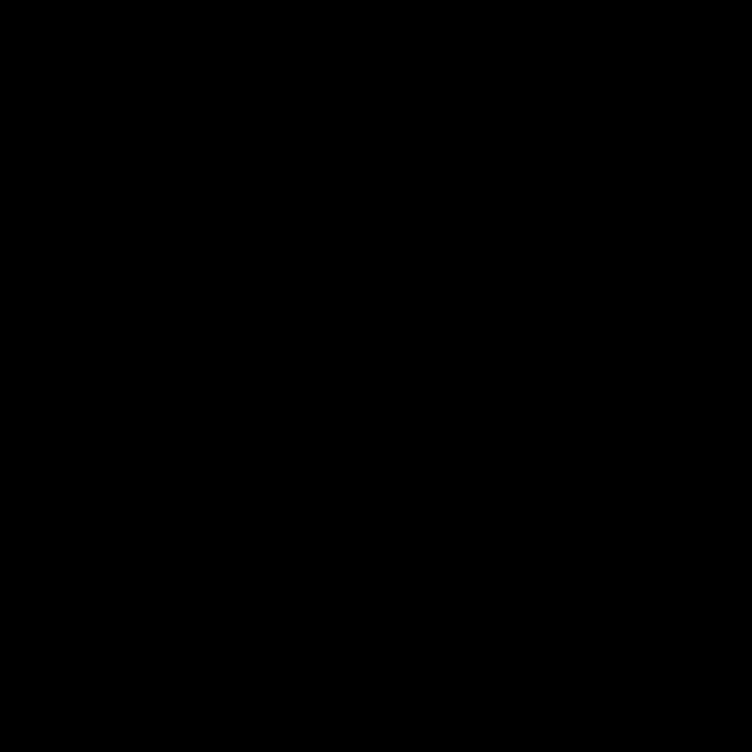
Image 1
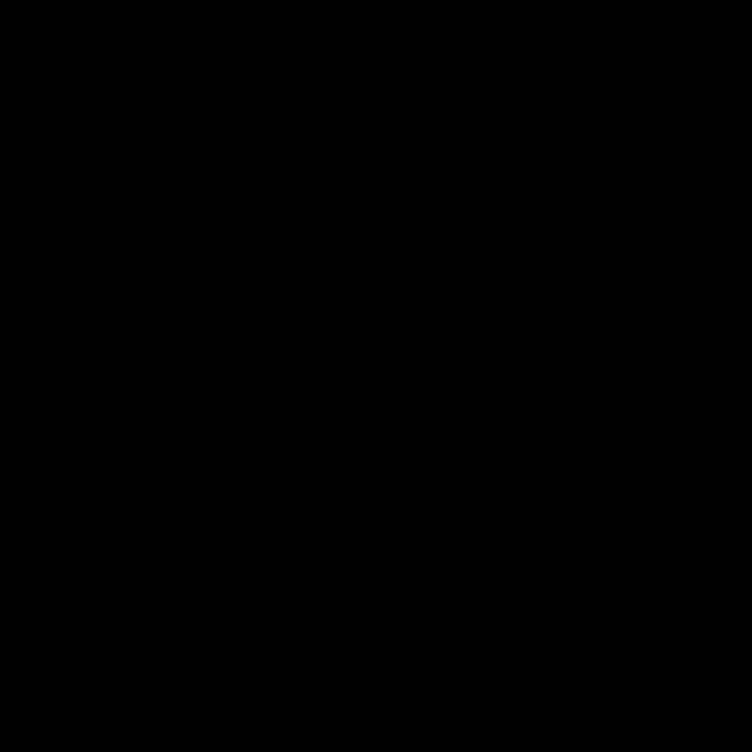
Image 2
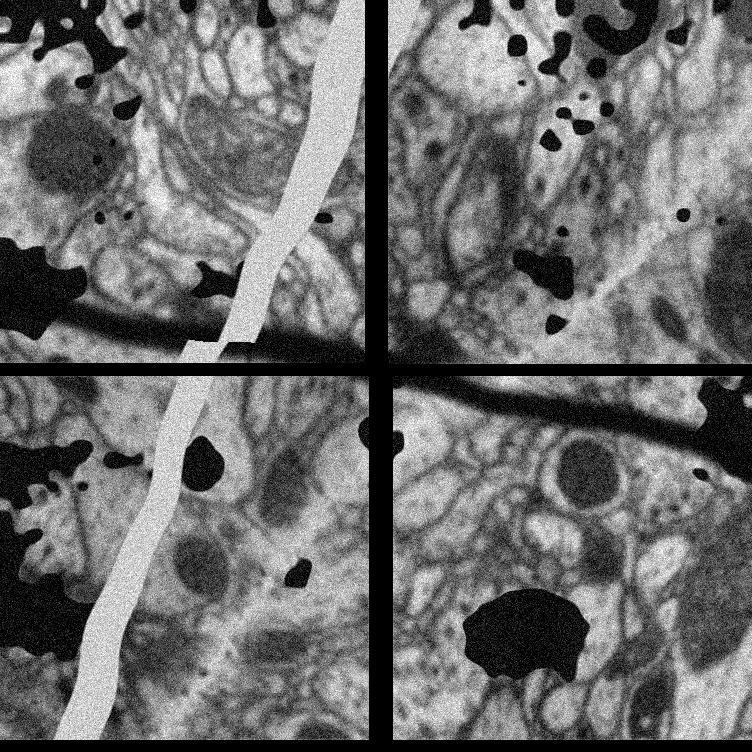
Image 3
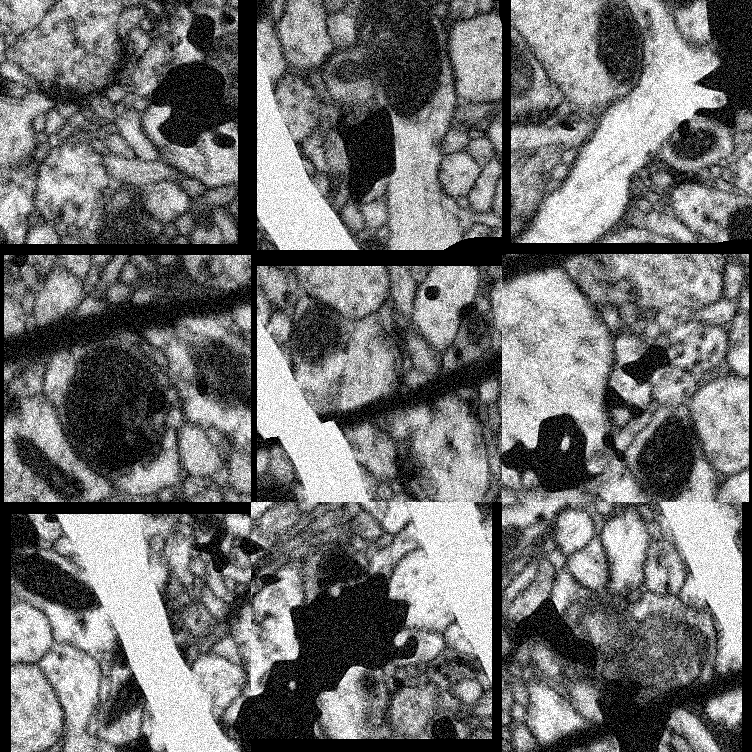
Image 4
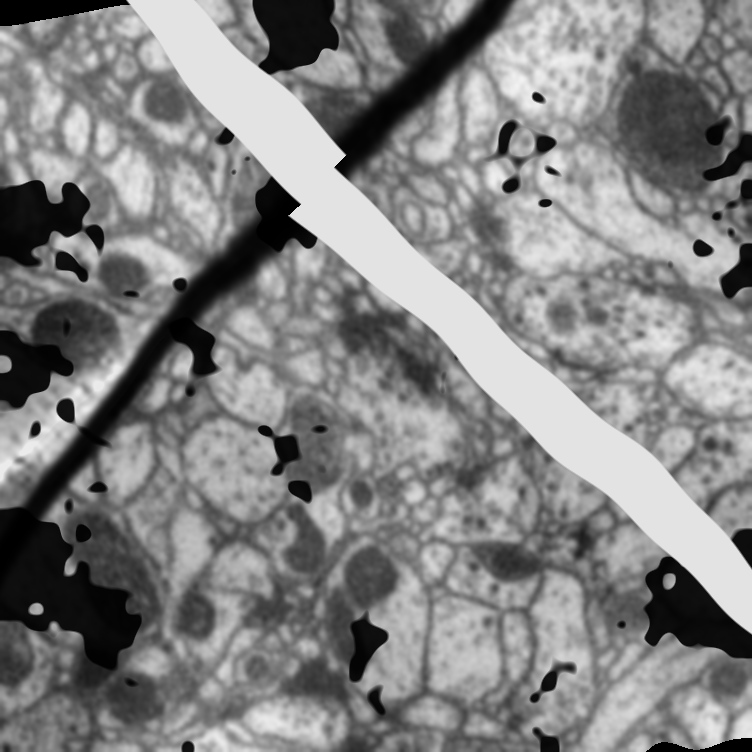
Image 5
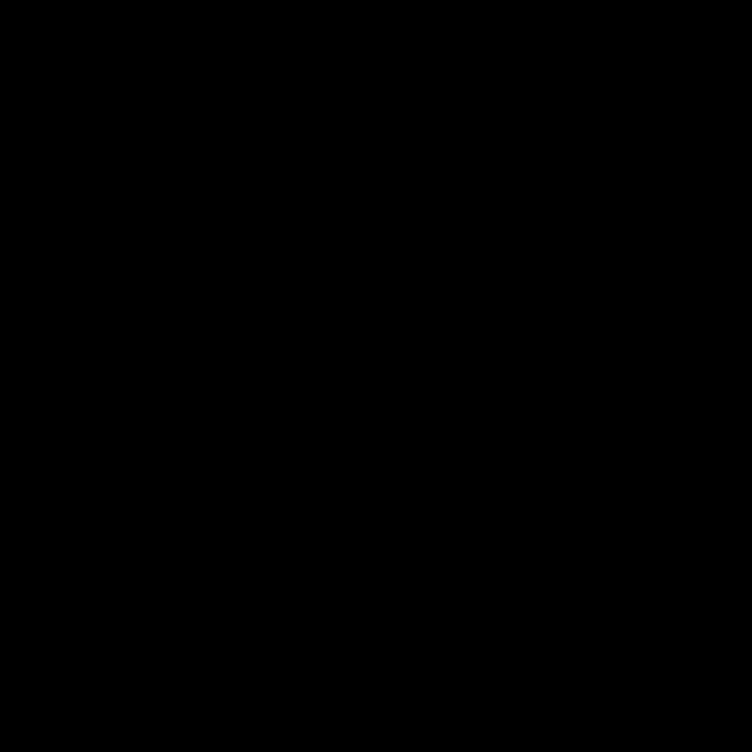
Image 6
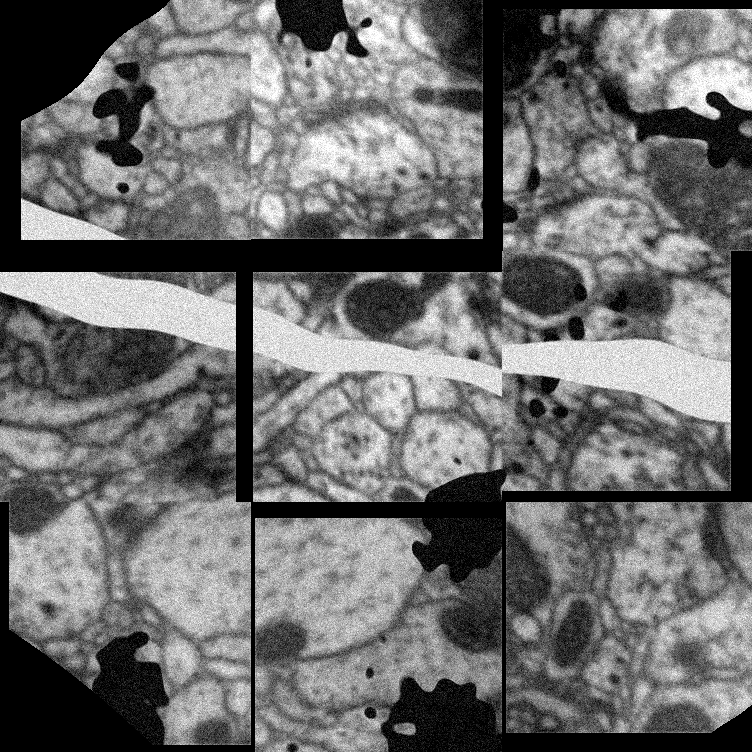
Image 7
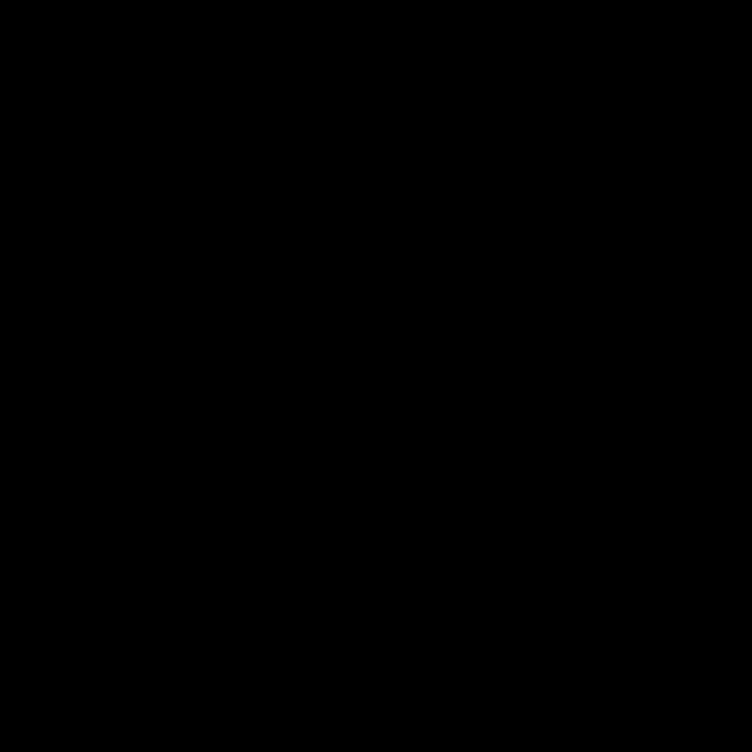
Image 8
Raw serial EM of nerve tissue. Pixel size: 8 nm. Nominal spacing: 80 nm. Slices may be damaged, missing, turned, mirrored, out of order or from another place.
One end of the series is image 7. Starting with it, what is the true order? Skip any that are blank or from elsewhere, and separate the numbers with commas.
7, 3, 4, 5

